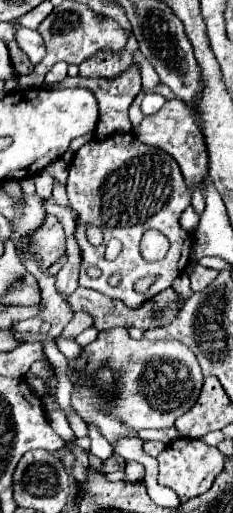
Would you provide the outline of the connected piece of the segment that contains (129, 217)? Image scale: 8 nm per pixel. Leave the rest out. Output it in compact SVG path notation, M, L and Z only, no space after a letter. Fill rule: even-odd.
M114 134L106 140L90 140L84 144L70 164L70 176L68 176L68 198L72 210L78 214L78 228L76 228L76 240L82 248L82 266L80 266L80 286L98 290L110 298L122 300L126 306L140 306L144 300L152 298L164 288L170 288L172 282L184 272L184 268L190 262L190 250L192 250L192 238L186 230L180 226L180 214L190 206L192 194L182 178L180 166L160 148L146 146L134 138L134 134ZM88 224L102 228L104 244L92 246L86 238ZM156 228L162 234L170 238L170 250L166 258L158 262L144 262L144 258L138 252L140 236ZM110 238L118 238L122 242L122 252L114 262L108 262L104 258L104 250ZM90 266L96 266L102 270L100 278L90 278L86 270ZM118 272L120 282L118 286L112 286L108 278ZM152 276L154 284L144 292L134 290L134 282L140 278Z

